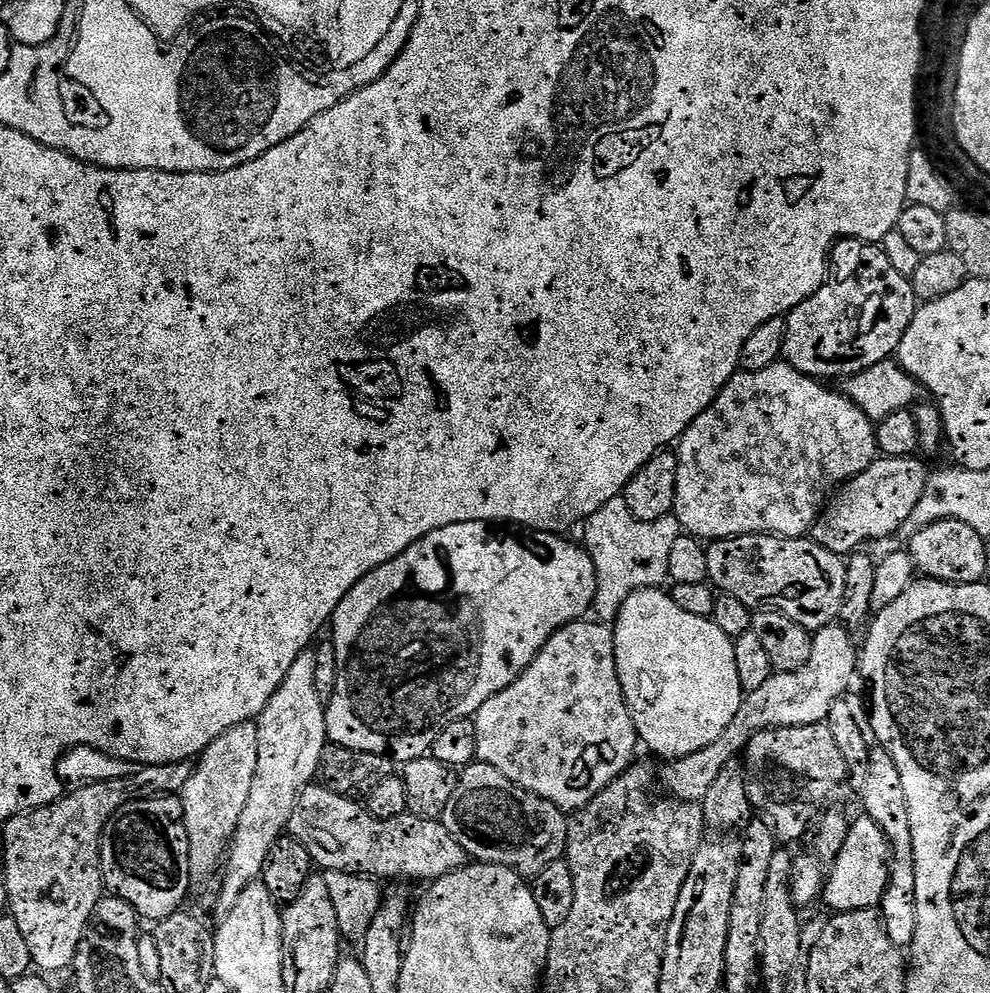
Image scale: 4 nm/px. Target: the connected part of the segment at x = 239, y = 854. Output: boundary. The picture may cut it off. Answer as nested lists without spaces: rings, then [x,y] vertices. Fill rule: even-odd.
[[[305,650],[290,666],[282,686],[278,686],[270,702],[260,711],[255,721],[258,730],[258,768],[254,770],[254,782],[250,785],[250,799],[238,818],[232,843],[228,845],[222,864],[224,881],[220,884],[220,897],[216,900],[217,921],[226,918],[234,910],[242,890],[257,883],[263,877],[266,858],[280,837],[285,835],[290,814],[296,805],[296,797],[303,788],[317,779],[322,750],[328,747],[328,714],[325,701],[320,701],[316,689],[315,651]]]

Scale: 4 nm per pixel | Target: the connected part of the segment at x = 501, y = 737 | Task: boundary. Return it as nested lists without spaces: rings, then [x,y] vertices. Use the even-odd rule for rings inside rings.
[[[581,618],[574,624],[567,624],[565,628],[559,628],[551,638],[542,646],[542,650],[534,658],[531,666],[522,673],[506,690],[494,694],[476,712],[476,760],[482,764],[494,766],[498,774],[510,778],[520,788],[533,792],[538,798],[558,806],[566,814],[575,814],[588,807],[593,798],[600,795],[608,785],[624,775],[633,763],[632,755],[638,749],[638,737],[636,727],[628,713],[628,707],[622,694],[622,682],[618,682],[618,666],[616,665],[616,647],[614,646],[614,631],[607,623],[597,622],[592,618]]]

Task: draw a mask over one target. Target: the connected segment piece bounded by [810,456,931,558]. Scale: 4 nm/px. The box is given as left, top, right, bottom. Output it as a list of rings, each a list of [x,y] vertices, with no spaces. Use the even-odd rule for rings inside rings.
[[[882,456],[874,460],[862,474],[836,490],[821,509],[819,519],[812,526],[810,538],[835,556],[844,558],[847,552],[862,547],[873,536],[878,540],[893,537],[910,517],[931,475],[929,468],[922,464],[924,462],[916,459],[914,456]]]

